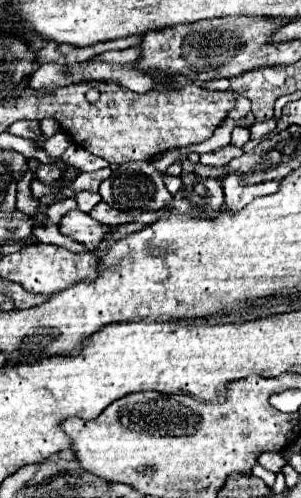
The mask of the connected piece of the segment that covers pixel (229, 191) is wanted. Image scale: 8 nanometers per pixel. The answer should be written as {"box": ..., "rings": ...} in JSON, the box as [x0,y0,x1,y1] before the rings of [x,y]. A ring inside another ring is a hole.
{"box":[222,176,280,212],"rings":[[[226,176],[222,180],[222,188],[224,188],[224,194],[226,194],[226,210],[238,212],[250,200],[276,192],[278,186],[280,186],[280,182],[262,182],[262,184],[254,184],[254,186],[248,186],[248,184],[244,186],[240,176]]]}

